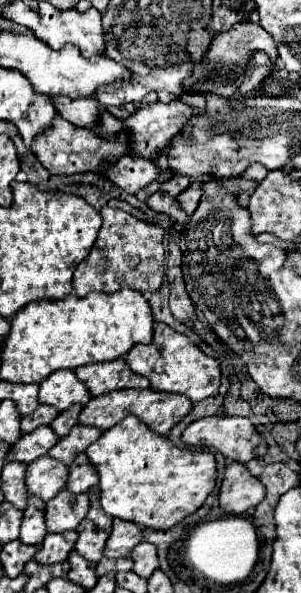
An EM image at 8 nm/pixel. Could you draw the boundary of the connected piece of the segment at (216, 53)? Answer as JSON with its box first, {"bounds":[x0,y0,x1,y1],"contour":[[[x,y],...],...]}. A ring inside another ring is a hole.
{"bounds":[184,22,278,98],"contour":[[[244,22],[244,24],[236,24],[232,26],[228,32],[218,32],[212,36],[212,44],[208,48],[208,52],[204,54],[204,60],[196,62],[192,66],[192,74],[184,80],[184,90],[188,94],[218,94],[224,98],[230,98],[236,94],[236,80],[228,80],[228,76],[238,76],[240,70],[244,70],[244,66],[248,64],[248,56],[252,52],[266,52],[274,62],[278,60],[278,50],[276,44],[272,40],[272,36],[260,26],[260,24],[252,24],[252,22]],[[224,80],[228,80],[228,84],[224,84]]]}

